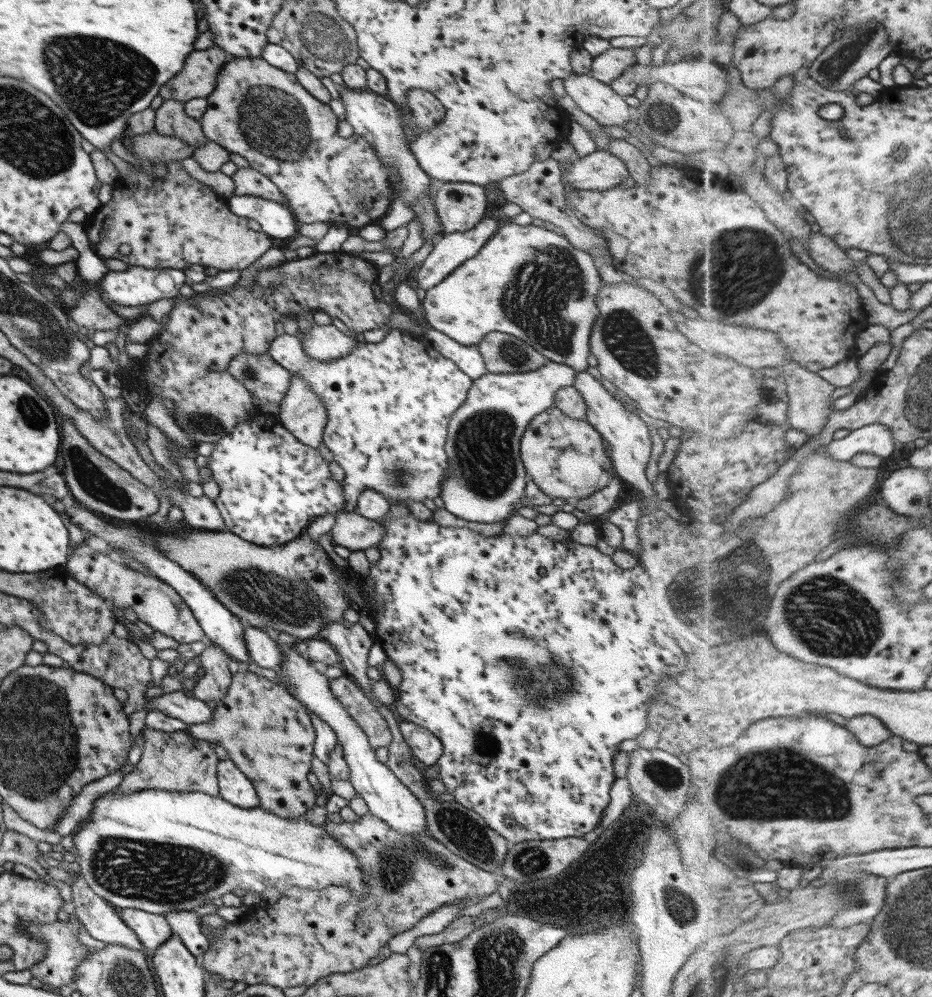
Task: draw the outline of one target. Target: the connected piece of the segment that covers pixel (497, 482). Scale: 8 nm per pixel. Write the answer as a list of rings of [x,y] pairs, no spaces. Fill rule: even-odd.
[[[548,361],[542,368],[532,372],[496,374],[487,372],[473,379],[467,399],[451,416],[444,454],[448,456],[449,468],[441,484],[444,509],[470,522],[493,523],[506,521],[514,514],[514,504],[521,502],[528,481],[526,469],[520,459],[521,438],[530,421],[554,405],[556,392],[565,386],[573,386],[579,372],[567,364]]]

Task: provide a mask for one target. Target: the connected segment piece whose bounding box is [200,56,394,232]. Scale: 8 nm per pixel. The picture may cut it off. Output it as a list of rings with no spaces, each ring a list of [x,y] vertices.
[[[232,57],[217,74],[216,86],[207,96],[208,108],[201,116],[206,138],[222,145],[228,152],[240,154],[250,167],[262,173],[277,187],[298,224],[329,222],[343,224],[356,232],[384,218],[394,201],[390,177],[394,171],[382,162],[371,144],[354,133],[343,138],[338,135],[339,117],[327,103],[316,100],[294,76],[294,73],[268,64],[258,58]]]

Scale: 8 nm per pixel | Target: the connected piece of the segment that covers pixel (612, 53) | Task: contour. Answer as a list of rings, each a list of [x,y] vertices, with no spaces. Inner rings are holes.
[[[610,47],[600,55],[593,57],[591,70],[588,74],[606,84],[616,80],[627,66],[636,63],[634,48]]]

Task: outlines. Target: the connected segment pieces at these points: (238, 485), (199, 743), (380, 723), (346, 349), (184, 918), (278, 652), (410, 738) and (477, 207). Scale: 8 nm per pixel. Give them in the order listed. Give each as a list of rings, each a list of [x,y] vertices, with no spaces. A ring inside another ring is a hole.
[[[256,410],[250,418],[239,422],[232,432],[217,440],[214,445],[207,467],[212,470],[221,493],[213,501],[219,508],[227,530],[242,540],[267,547],[283,545],[302,534],[317,516],[344,512],[341,482],[330,477],[328,464],[318,449],[302,444],[282,426],[278,417]]]
[[[145,729],[144,748],[138,764],[120,782],[116,792],[132,794],[142,790],[164,790],[164,792],[204,792],[219,797],[217,764],[219,758],[210,742],[193,738],[186,731],[172,733]]]
[[[343,674],[336,680],[329,680],[330,691],[340,701],[348,715],[356,721],[358,727],[368,737],[369,745],[374,748],[388,747],[392,742],[392,734],[388,721],[377,711],[376,705],[364,695],[358,684]]]
[[[318,324],[308,329],[306,335],[299,330],[297,336],[308,356],[324,362],[346,356],[361,339],[361,335],[355,339],[344,335],[334,325]]]
[[[175,910],[164,914],[172,933],[176,934],[184,946],[200,961],[209,949],[208,937],[201,928],[199,916],[192,910]]]
[[[249,625],[246,626],[244,636],[252,662],[264,669],[280,671],[283,648],[276,642],[275,635]]]
[[[400,722],[398,726],[402,738],[408,743],[413,755],[428,767],[436,765],[443,753],[441,740],[426,728],[410,722]]]
[[[442,183],[433,203],[443,234],[466,232],[486,218],[486,194],[476,184]]]

